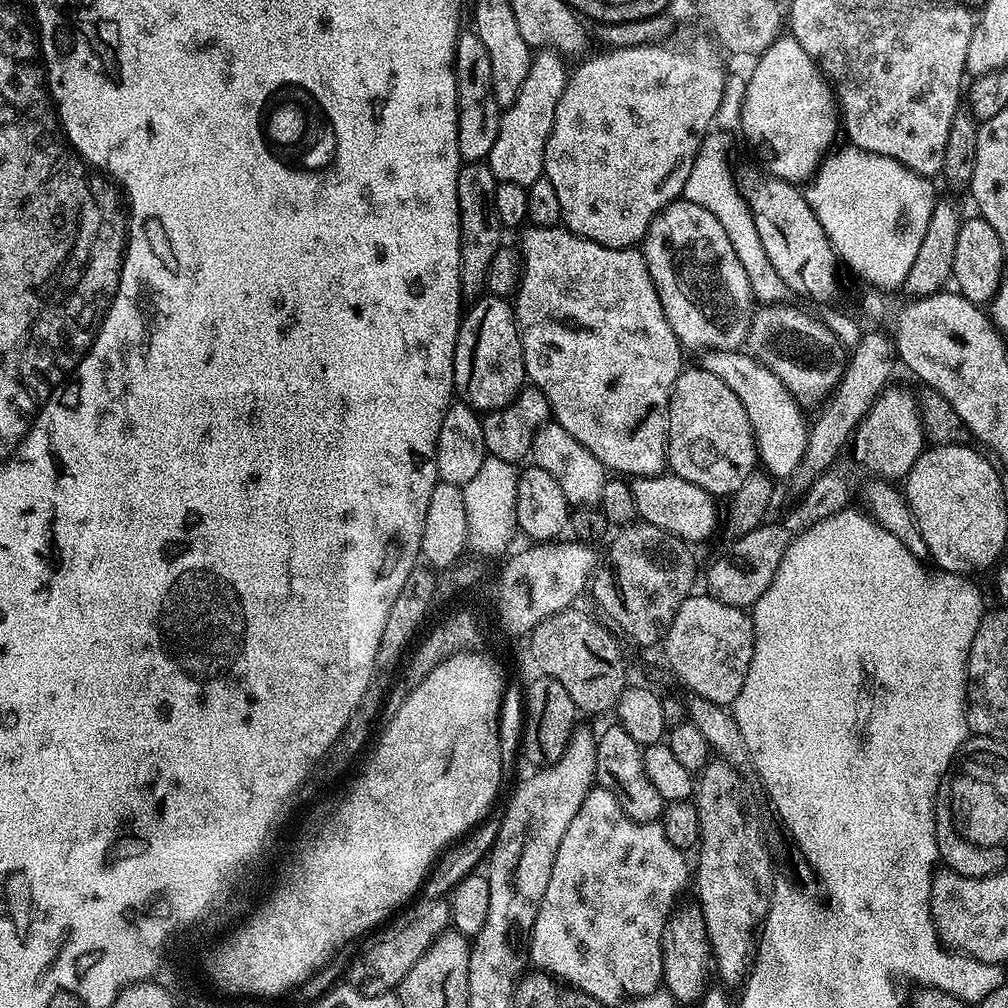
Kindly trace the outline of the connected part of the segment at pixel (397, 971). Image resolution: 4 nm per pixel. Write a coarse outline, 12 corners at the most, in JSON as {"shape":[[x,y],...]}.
{"shape":[[448,900],[372,944],[352,964],[367,996],[399,989],[422,954],[449,931]]}

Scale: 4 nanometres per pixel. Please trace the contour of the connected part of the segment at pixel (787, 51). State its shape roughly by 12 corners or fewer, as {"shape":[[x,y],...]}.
{"shape":[[790,34],[759,55],[739,131],[805,181],[837,143],[838,101]]}

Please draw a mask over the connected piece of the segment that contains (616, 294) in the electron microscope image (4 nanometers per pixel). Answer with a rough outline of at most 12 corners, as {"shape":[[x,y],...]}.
{"shape":[[523,229],[525,377],[659,476],[685,353],[643,251]]}

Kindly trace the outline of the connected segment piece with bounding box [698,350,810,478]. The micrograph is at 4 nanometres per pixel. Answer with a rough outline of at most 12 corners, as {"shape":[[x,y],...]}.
{"shape":[[744,350],[698,364],[738,394],[756,455],[795,477],[810,424],[782,378]]}

